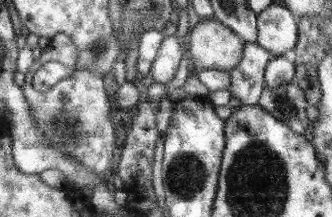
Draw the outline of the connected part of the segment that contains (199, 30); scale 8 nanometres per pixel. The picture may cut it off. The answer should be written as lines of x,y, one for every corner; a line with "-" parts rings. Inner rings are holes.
214,18
201,19
192,29
190,40
189,51
197,71
214,68
230,73
243,60
245,41

